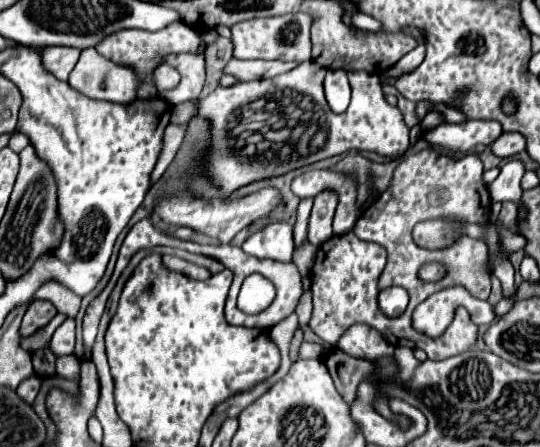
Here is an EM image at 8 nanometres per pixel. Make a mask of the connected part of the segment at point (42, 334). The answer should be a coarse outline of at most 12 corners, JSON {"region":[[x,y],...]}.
{"region":[[58,313],[34,335],[22,339],[28,352],[49,348],[52,334],[67,317]]}

